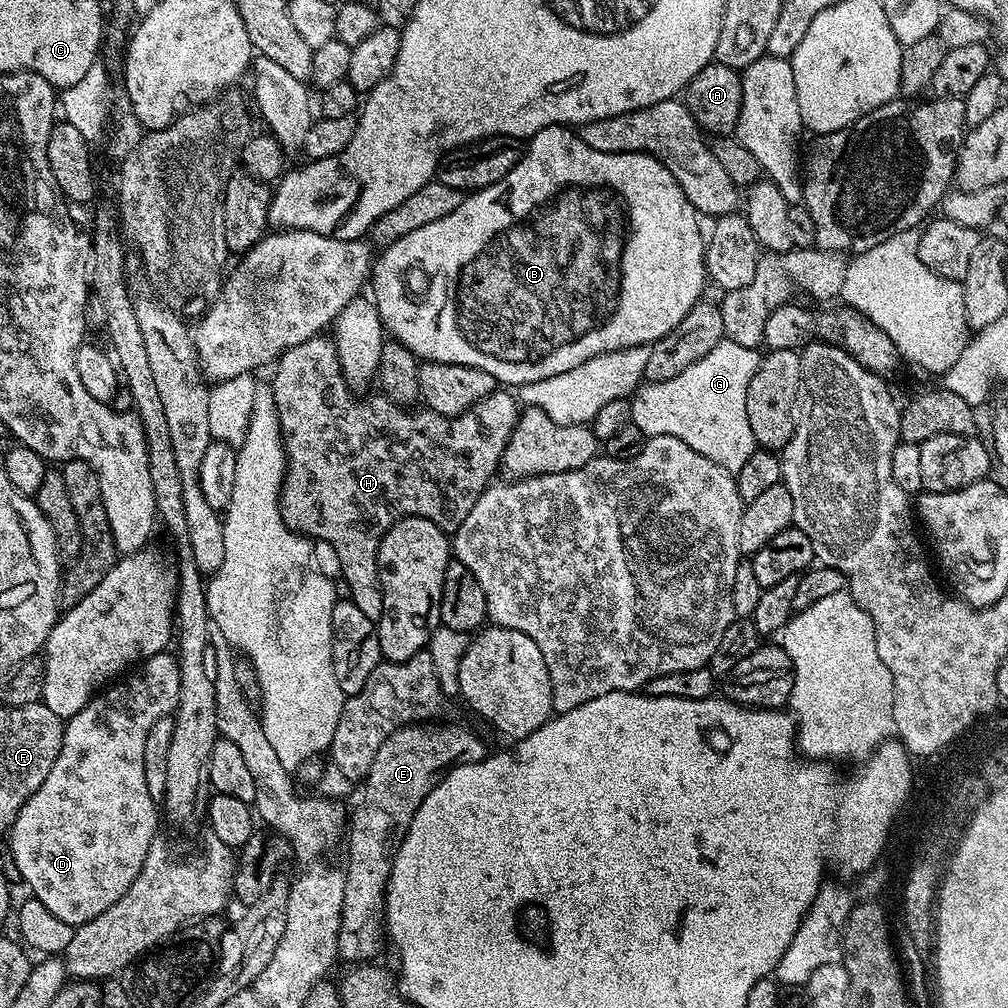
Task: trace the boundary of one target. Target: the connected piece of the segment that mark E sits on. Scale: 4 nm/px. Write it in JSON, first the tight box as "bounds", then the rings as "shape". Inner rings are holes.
{"bounds":[336,722,490,962],"shape":[[[413,722],[398,728],[378,746],[378,754],[374,754],[374,762],[370,762],[370,770],[359,785],[360,793],[356,796],[356,805],[350,808],[346,820],[346,844],[348,840],[348,864],[344,868],[344,893],[342,894],[342,910],[340,911],[340,929],[336,951],[339,959],[348,962],[368,962],[380,952],[380,932],[382,936],[382,913],[384,911],[384,893],[388,879],[392,873],[392,857],[400,848],[401,842],[410,830],[410,822],[422,806],[426,794],[438,786],[438,782],[450,769],[458,764],[477,764],[489,755],[490,748],[472,728],[464,724],[436,724],[440,722]]]}

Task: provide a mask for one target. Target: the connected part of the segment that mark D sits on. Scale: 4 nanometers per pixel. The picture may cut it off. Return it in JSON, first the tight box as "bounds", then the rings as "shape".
{"bounds":[6,650,180,926],"shape":[[[165,650],[143,661],[136,671],[138,672],[133,676],[130,676],[131,674],[125,675],[119,682],[105,687],[103,691],[92,697],[84,709],[78,710],[76,714],[66,720],[62,750],[58,750],[58,758],[54,762],[54,766],[50,766],[50,774],[46,774],[46,782],[42,782],[42,786],[38,786],[38,790],[34,794],[30,794],[28,801],[20,807],[16,821],[13,822],[6,836],[9,848],[7,851],[11,855],[14,866],[18,866],[18,874],[23,887],[28,887],[30,890],[28,892],[38,902],[42,902],[42,905],[46,906],[51,914],[73,926],[79,926],[98,918],[98,914],[102,914],[102,910],[114,906],[114,902],[118,902],[118,898],[122,898],[122,894],[126,894],[126,890],[130,890],[134,878],[138,878],[138,874],[142,870],[142,862],[146,862],[146,854],[150,850],[152,841],[158,836],[158,832],[156,832],[158,804],[157,801],[150,798],[150,790],[146,790],[146,762],[142,762],[142,754],[146,747],[146,734],[150,734],[150,726],[154,726],[154,722],[158,722],[158,718],[172,716],[176,711],[176,704],[180,700],[178,658]]]}

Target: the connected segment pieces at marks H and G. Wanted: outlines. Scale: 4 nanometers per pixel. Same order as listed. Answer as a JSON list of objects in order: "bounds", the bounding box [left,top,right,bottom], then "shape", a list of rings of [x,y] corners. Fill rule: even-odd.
[{"bounds":[270,334,522,621],"shape":[[[324,334],[310,338],[306,342],[298,342],[298,346],[286,350],[280,355],[280,359],[275,361],[275,368],[276,373],[272,376],[270,387],[274,394],[274,402],[280,419],[280,435],[284,437],[284,452],[288,455],[288,469],[284,475],[284,487],[280,489],[280,507],[285,521],[289,529],[301,534],[311,534],[317,541],[319,541],[318,539],[325,540],[336,551],[336,560],[340,563],[340,572],[344,575],[345,586],[348,587],[347,595],[354,602],[354,606],[358,606],[358,610],[362,610],[362,614],[366,614],[366,618],[379,621],[382,614],[384,591],[380,585],[380,576],[376,573],[376,559],[382,538],[405,516],[424,516],[430,522],[437,524],[444,533],[455,533],[456,528],[462,526],[462,522],[466,522],[466,514],[470,514],[470,510],[474,510],[474,502],[479,498],[481,492],[493,483],[495,476],[492,475],[498,472],[498,467],[504,459],[504,451],[510,442],[510,434],[522,411],[521,405],[513,393],[511,396],[510,393],[503,392],[503,390],[490,393],[486,398],[482,398],[482,402],[470,406],[470,410],[457,416],[443,416],[425,407],[421,407],[420,412],[412,412],[416,410],[409,410],[403,404],[395,404],[394,401],[387,400],[383,394],[375,394],[376,396],[370,397],[369,400],[359,400],[355,396],[357,393],[349,387],[340,369],[334,340]]]},{"bounds":[631,338,761,461],"shape":[[[727,338],[720,340],[718,345],[706,354],[706,357],[700,358],[698,362],[682,371],[677,377],[667,379],[666,382],[641,383],[631,397],[632,424],[638,426],[645,437],[672,436],[686,442],[688,446],[696,444],[698,454],[709,458],[710,461],[712,461],[712,456],[716,456],[716,452],[712,452],[712,448],[716,448],[716,444],[712,444],[712,436],[720,436],[720,432],[728,436],[728,444],[736,444],[736,440],[744,440],[744,444],[757,444],[754,435],[748,436],[752,428],[750,428],[748,413],[746,413],[746,398],[748,386],[757,372],[761,359],[759,351],[755,348],[739,346],[738,343]],[[708,428],[716,428],[716,432],[708,436]]]}]

